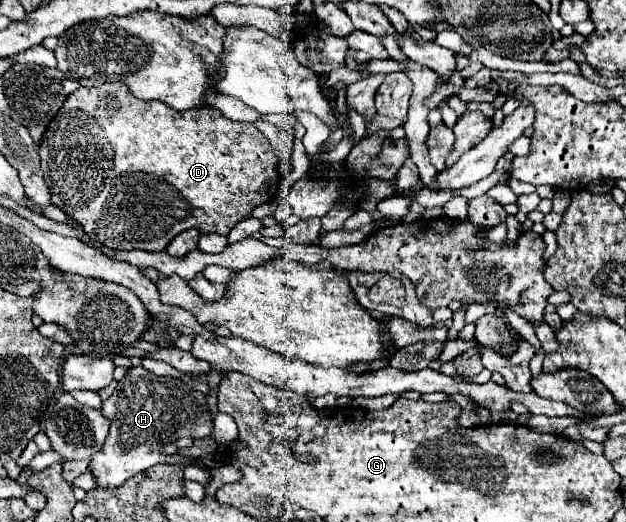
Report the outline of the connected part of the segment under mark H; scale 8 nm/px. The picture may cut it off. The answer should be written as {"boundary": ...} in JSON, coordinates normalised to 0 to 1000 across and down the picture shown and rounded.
{"boundary":[[[208,703],[188,730],[182,753],[163,772],[163,791],[179,807],[176,833],[160,868],[144,883],[157,933],[192,933],[201,918],[262,887],[259,852],[288,837],[326,841],[339,830],[339,795],[329,757],[297,738],[291,726],[252,722],[224,703]]]}

